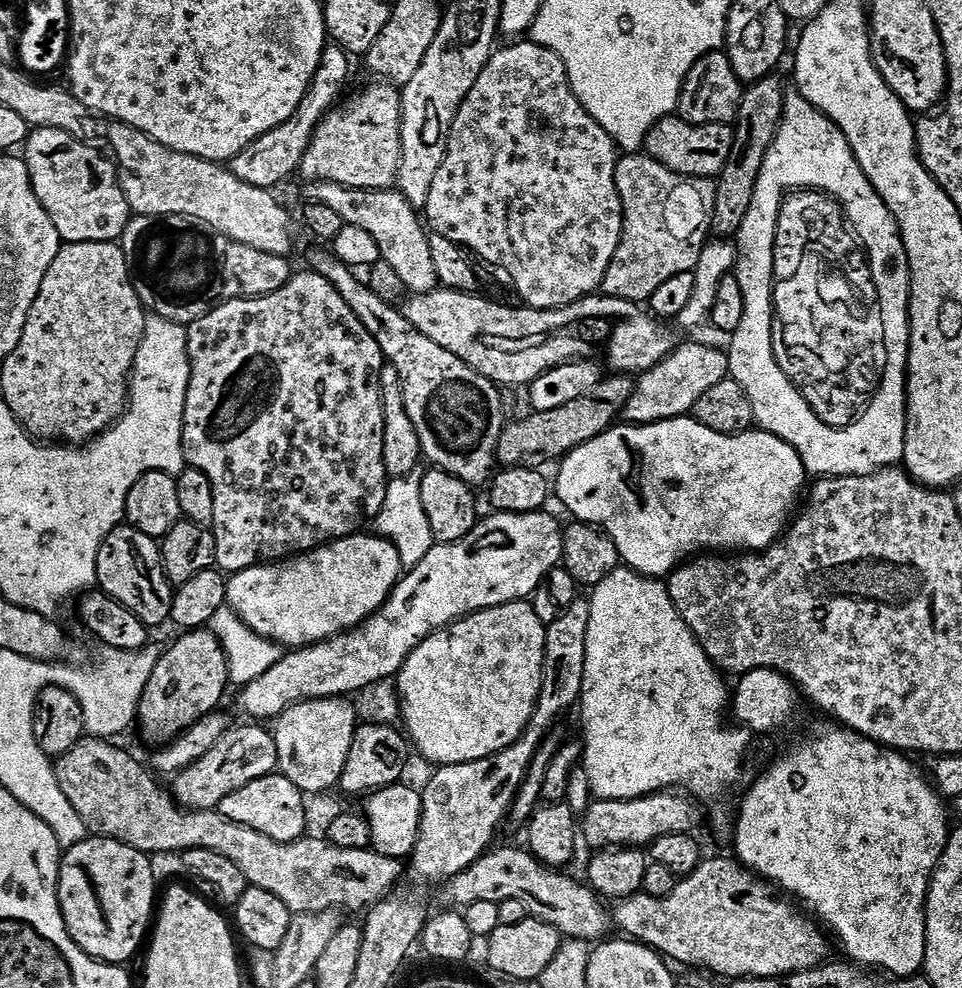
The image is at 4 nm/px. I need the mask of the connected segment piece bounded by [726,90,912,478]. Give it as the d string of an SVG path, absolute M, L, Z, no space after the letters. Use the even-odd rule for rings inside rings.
M795 90L785 91L784 109L780 125L776 131L774 142L766 154L766 162L762 162L762 174L758 174L758 186L754 186L754 202L750 202L750 211L746 214L746 222L742 222L740 231L734 237L736 245L736 267L734 281L740 287L740 296L744 299L744 309L740 312L740 321L736 324L736 333L732 336L732 345L727 345L728 370L731 379L738 382L746 390L750 398L750 406L754 410L754 421L763 431L782 438L802 458L805 473L812 478L825 476L869 476L881 472L883 468L897 467L904 459L904 443L908 429L908 351L910 350L910 290L912 275L910 262L906 254L906 246L902 242L902 234L894 214L882 202L878 190L870 186L870 178L858 166L858 158L854 158L854 150L850 150L850 142L846 142L846 134L838 130L822 110L810 106L806 98ZM793 190L815 190L831 196L844 209L844 219L848 227L860 241L864 249L868 265L872 271L872 281L876 287L876 300L880 304L882 314L882 334L886 346L886 366L880 379L878 390L872 395L868 408L856 419L849 428L831 428L806 402L806 398L792 384L791 378L782 370L776 361L777 345L772 345L772 324L774 328L774 305L772 289L776 287L778 269L774 266L774 246L776 245L776 227L780 217L780 208L784 197Z

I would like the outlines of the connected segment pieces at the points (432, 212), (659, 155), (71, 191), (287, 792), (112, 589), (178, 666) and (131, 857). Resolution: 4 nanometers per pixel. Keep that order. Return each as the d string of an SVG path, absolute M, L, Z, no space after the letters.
M512 42L509 48L493 51L486 62L482 74L478 74L478 82L466 94L458 114L454 118L454 126L450 130L446 158L442 158L442 170L434 178L434 186L430 186L430 198L423 208L426 224L435 235L450 238L458 247L467 250L473 257L481 256L488 264L501 268L512 279L516 292L523 303L529 308L538 310L554 310L565 308L574 302L591 297L591 292L604 283L610 262L620 245L620 235L624 229L624 211L616 185L616 162L618 149L615 142L594 122L594 118L578 102L574 90L568 81L566 66L558 54L546 50L542 46L531 42Z
M673 114L660 120L648 132L648 141L644 144L643 151L662 162L662 166L683 176L716 178L726 166L726 162L732 159L735 137L732 124L691 124Z
M32 128L22 146L22 159L38 202L50 214L64 244L116 242L130 219L128 199L120 188L118 169L107 155L80 141L79 135L53 128Z
M273 774L266 778L258 778L258 782L250 782L250 786L242 786L242 790L234 790L220 803L218 811L230 822L238 822L242 826L250 826L250 830L258 830L258 834L266 834L266 838L274 838L274 842L289 844L295 840L305 839L308 828L308 808L304 805L305 793L290 782L290 778Z
M121 526L112 531L98 550L96 584L99 591L122 602L122 606L126 606L126 610L130 610L130 614L138 617L149 630L169 623L174 588L168 583L168 575L164 572L160 544L153 537L131 526Z
M207 630L185 631L156 660L140 699L138 729L155 746L167 746L202 717L217 711L227 688L230 688L228 663L218 638Z
M93 835L63 853L60 909L66 930L86 955L101 964L127 965L127 960L149 935L158 892L156 896L156 872L148 860L151 860L149 853L139 852L105 836Z

